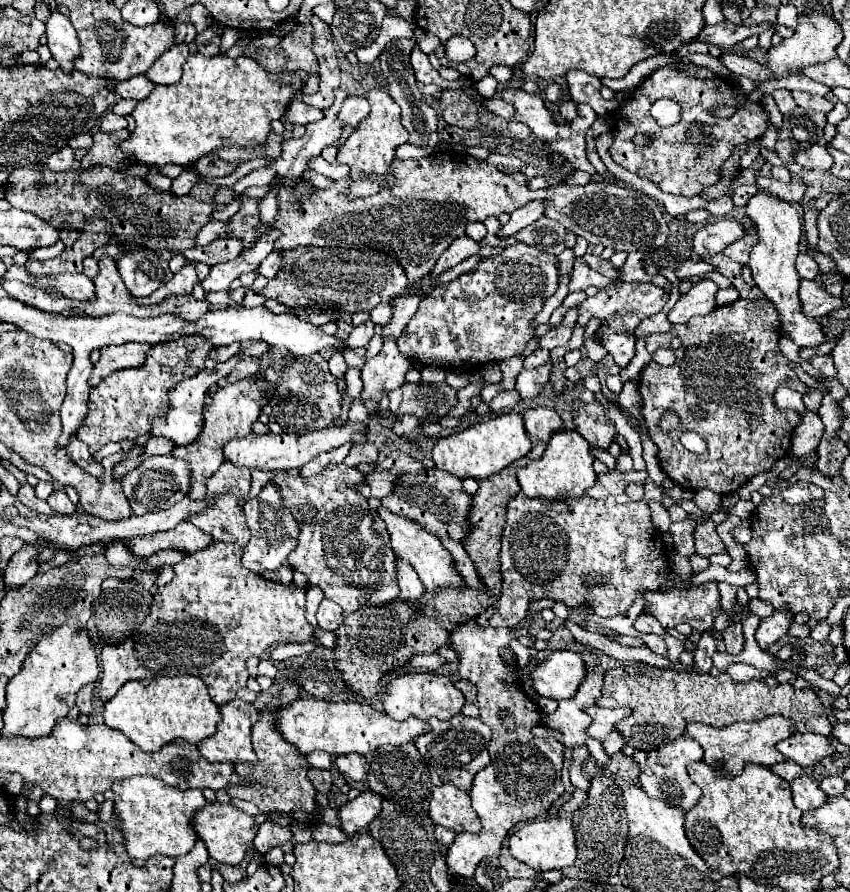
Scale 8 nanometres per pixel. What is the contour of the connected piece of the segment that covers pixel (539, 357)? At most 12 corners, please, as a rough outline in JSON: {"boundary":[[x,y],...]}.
{"boundary":[[534,350],[524,368],[536,368],[550,362],[548,350]]}

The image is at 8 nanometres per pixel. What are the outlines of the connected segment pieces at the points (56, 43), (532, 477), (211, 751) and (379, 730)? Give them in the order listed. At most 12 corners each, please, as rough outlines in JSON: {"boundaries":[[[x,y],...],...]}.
{"boundaries":[[[50,10],[46,44],[64,72],[80,56],[70,20]],[[552,434],[540,460],[518,468],[528,498],[582,496],[594,482],[590,444]],[[254,704],[220,708],[218,732],[198,742],[208,762],[258,762],[250,730]],[[296,700],[274,712],[302,754],[402,746],[428,722],[362,702]]]}

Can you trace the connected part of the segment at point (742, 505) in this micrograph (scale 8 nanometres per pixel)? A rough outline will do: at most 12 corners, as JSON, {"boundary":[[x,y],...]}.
{"boundary":[[739,500],[729,509],[731,515],[750,520],[756,506],[752,501]]}

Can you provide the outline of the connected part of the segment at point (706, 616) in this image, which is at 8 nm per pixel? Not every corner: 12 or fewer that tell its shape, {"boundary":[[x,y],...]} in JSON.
{"boundary":[[716,582],[690,590],[640,590],[662,628],[708,632],[720,614]]}

